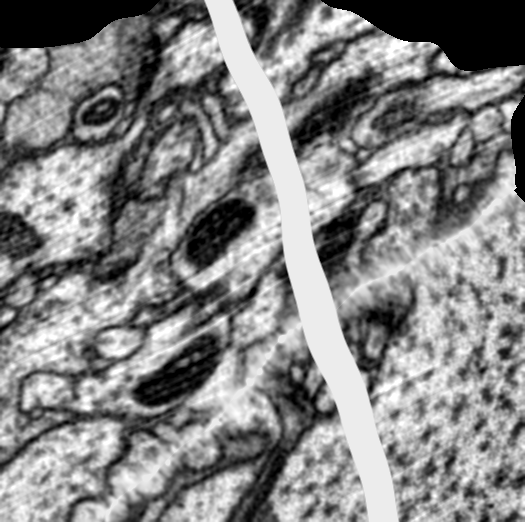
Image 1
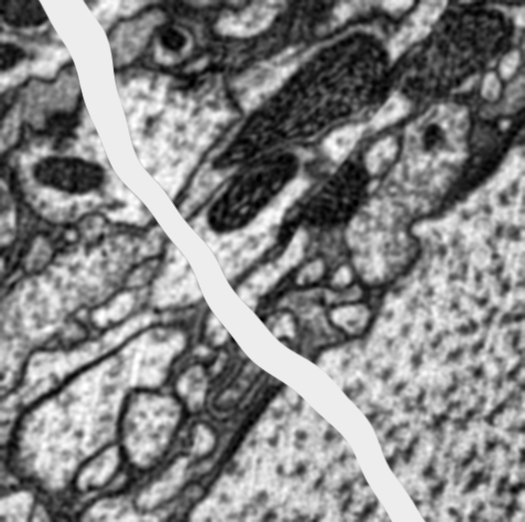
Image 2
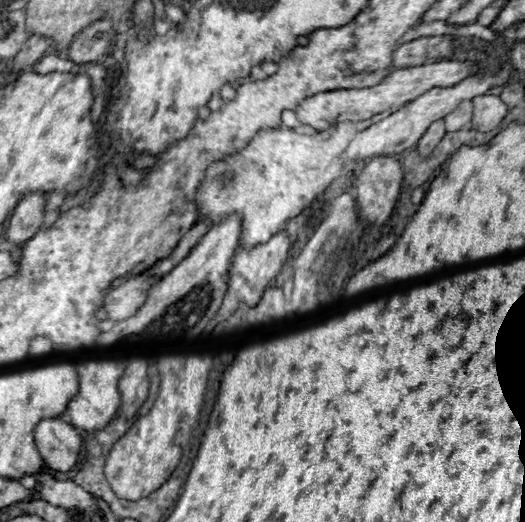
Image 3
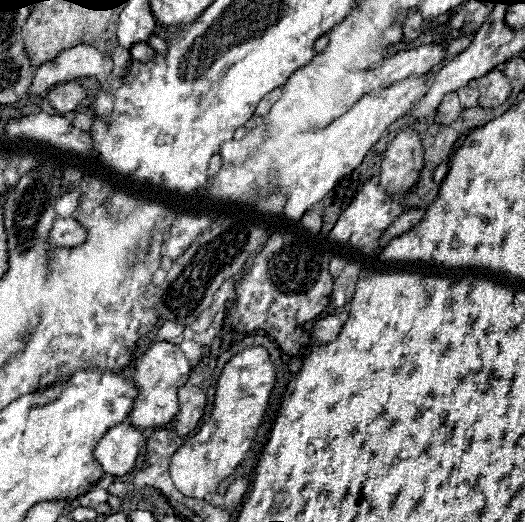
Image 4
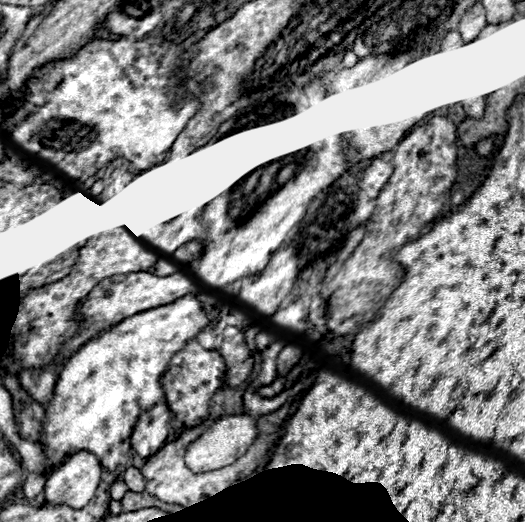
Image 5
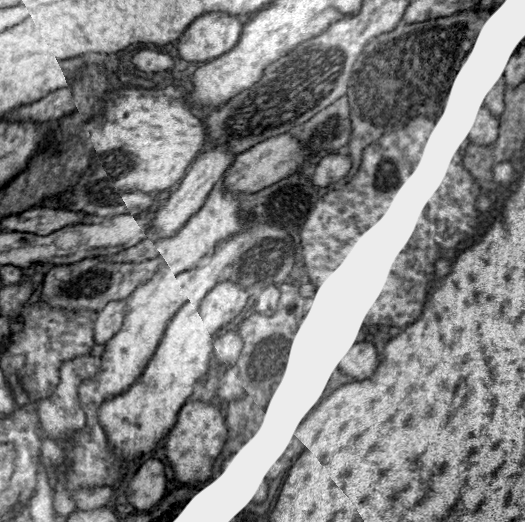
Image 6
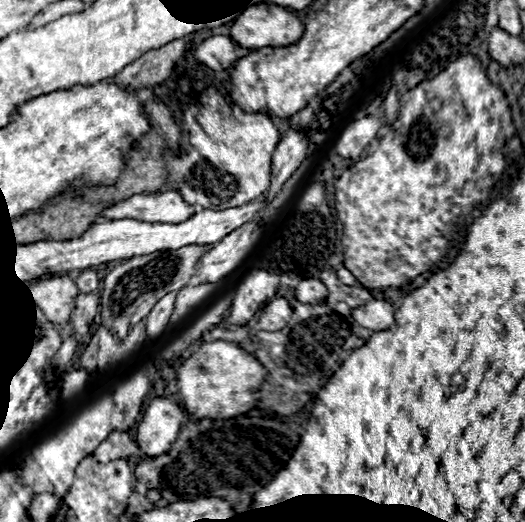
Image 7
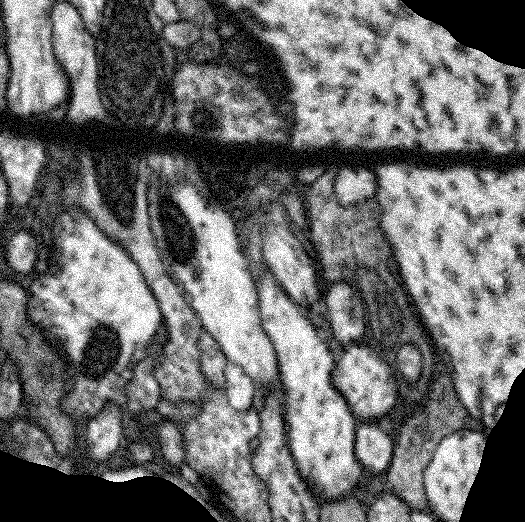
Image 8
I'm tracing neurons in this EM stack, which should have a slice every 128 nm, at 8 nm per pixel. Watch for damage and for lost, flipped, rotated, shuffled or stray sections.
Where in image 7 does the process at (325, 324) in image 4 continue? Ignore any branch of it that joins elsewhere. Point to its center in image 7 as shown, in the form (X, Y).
(378, 316)

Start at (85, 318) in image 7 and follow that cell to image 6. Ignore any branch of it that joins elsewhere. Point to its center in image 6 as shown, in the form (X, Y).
(11, 297)

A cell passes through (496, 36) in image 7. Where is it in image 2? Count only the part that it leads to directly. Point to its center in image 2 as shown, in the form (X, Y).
(489, 86)

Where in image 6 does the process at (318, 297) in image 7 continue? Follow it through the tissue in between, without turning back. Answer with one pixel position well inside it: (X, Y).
(267, 302)

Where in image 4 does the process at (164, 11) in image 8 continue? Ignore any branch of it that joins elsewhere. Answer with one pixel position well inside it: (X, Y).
(468, 97)

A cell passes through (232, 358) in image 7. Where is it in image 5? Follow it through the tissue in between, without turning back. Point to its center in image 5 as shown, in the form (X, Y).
(196, 374)

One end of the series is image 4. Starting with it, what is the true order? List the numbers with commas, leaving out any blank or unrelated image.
4, 3, 1, 5, 2, 8, 6, 7

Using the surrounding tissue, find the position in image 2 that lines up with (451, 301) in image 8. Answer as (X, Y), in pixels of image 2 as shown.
(275, 454)

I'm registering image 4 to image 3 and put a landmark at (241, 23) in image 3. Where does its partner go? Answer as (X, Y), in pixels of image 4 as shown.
(255, 50)

